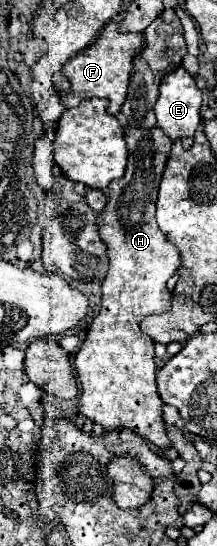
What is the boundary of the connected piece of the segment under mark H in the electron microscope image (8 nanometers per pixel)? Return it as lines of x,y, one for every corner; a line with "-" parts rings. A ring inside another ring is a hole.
156,126
152,130
132,130
126,128
126,146
128,146
128,166
124,172
124,178
118,182
112,182
108,186
108,204
106,210
100,212
100,236
104,236
104,242
108,244
108,258
110,268
102,282
102,308
100,314
92,320
92,326
86,334
84,344
80,346
76,354
76,374
82,382
82,394
78,398
78,412
92,420
94,424
100,424
104,434
116,430
116,428
128,428
136,432
138,436
146,438
148,442
156,444
160,450
170,448
170,438
166,434
166,426
162,420
162,406
164,400
158,394
156,388
156,364
154,364
154,342
140,332
140,322
150,314
164,314
172,308
172,292
168,290
166,282
176,274
180,266
180,252
164,238
164,232
158,228
154,218
154,204
158,194
158,184
166,166
166,160
170,156
172,140
162,134
162,130

